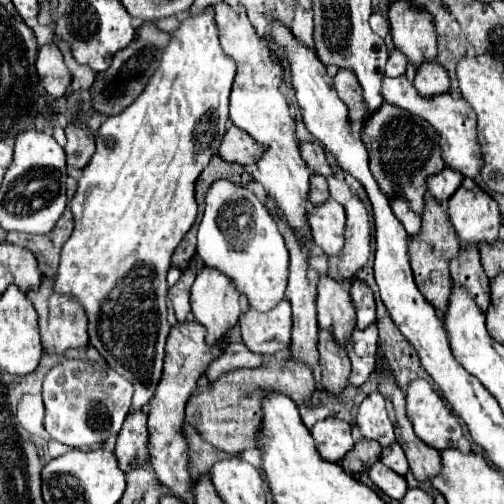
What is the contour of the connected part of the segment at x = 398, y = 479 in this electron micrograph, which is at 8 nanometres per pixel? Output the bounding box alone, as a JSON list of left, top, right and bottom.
[368,461,408,499]

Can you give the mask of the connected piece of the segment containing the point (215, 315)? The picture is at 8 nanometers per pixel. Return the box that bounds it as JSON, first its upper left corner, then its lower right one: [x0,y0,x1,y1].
[192,265,248,345]

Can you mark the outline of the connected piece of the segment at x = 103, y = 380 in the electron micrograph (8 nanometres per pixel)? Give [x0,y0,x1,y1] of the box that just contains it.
[42,359,132,449]

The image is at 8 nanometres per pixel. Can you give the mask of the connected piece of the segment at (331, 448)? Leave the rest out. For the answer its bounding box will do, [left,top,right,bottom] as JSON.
[310,417,354,463]

